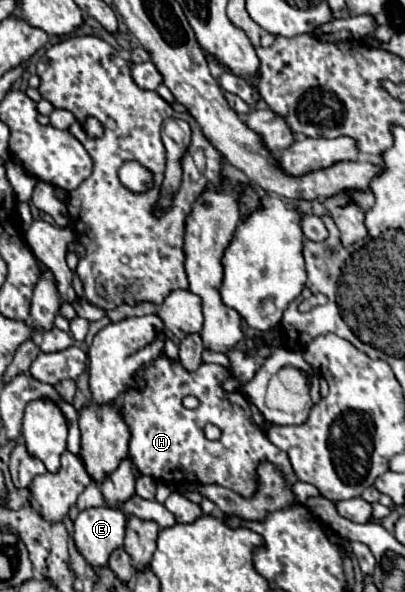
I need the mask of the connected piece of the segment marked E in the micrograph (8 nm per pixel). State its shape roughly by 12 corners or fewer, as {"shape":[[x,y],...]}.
{"shape":[[88,508],[74,546],[92,570],[124,542],[126,516]]}

